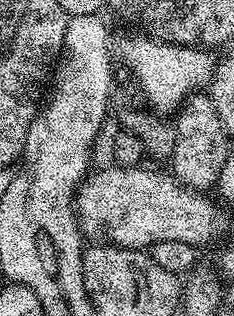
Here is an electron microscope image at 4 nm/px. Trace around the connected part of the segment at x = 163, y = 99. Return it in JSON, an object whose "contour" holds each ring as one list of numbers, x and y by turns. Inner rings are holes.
{"contour":[[146,35,131,37,128,41,118,42,117,53,135,72,139,89,148,106,160,115,175,115,182,109,184,101,191,94,210,86,211,78,217,68,216,58,211,58,206,48,189,45,171,45,167,41,157,41]]}

